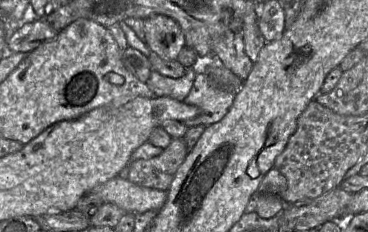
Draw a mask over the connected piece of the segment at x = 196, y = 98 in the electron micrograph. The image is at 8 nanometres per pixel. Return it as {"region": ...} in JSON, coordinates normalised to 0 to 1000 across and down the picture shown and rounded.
{"region":[[[533,315],[497,440],[533,457],[543,483],[497,530],[514,552],[533,539],[565,543],[598,522],[630,453],[639,409],[639,392],[598,375],[560,315]]]}

